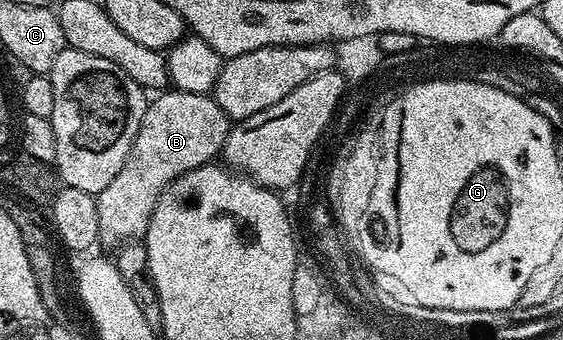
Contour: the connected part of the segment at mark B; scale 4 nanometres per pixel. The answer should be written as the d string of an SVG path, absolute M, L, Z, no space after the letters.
M174 87L152 96L133 139L133 147L129 147L129 155L125 163L121 163L121 171L113 175L109 187L94 194L100 228L98 244L122 247L142 238L169 183L197 167L214 162L222 152L231 127L232 122L225 111L221 111L214 96Z

